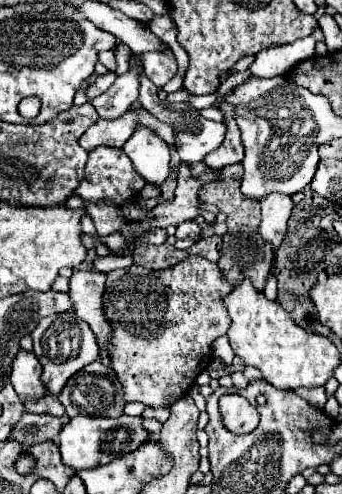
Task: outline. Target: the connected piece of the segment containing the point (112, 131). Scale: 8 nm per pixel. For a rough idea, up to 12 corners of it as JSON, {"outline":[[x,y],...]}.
{"outline":[[128,110],[116,120],[98,120],[80,138],[96,146],[122,148],[138,126],[174,146],[174,132],[148,110]]}

